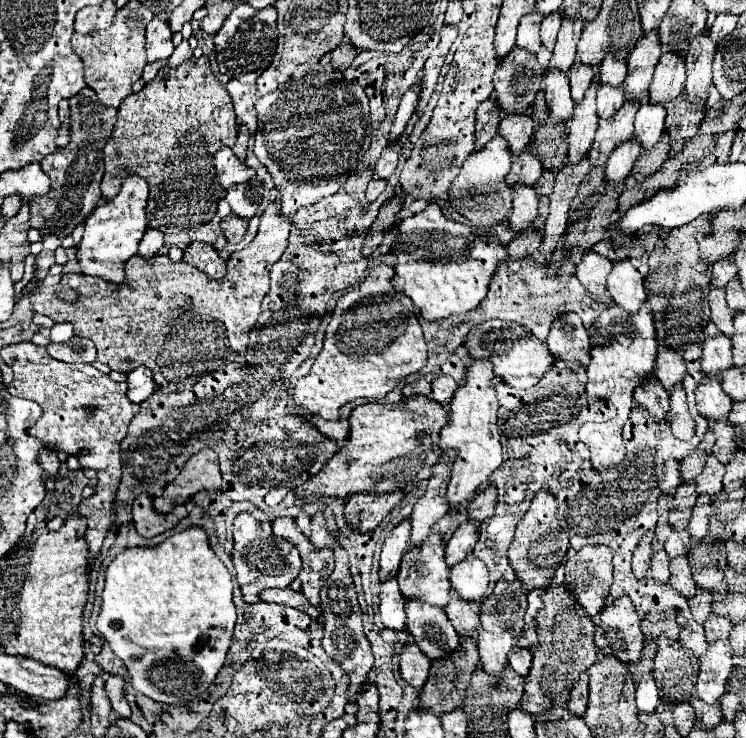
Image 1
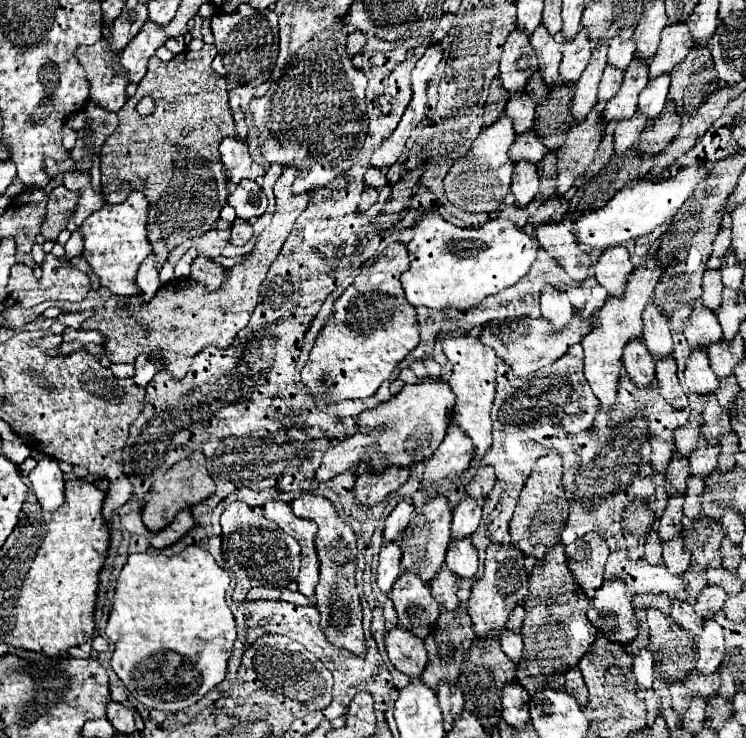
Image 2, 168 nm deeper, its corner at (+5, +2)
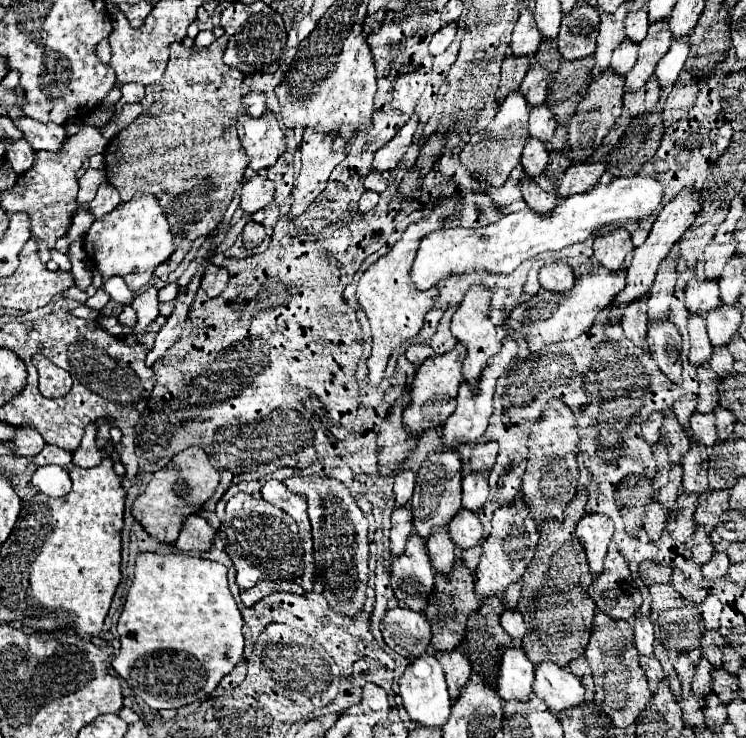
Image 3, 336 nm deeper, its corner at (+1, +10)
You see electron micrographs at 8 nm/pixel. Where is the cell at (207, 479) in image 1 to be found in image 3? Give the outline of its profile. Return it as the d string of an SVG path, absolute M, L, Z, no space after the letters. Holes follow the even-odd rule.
M188 447L182 453L174 455L172 461L152 475L152 481L138 495L132 507L132 515L140 521L140 525L160 543L174 543L180 533L182 519L196 513L216 491L220 481L218 471L210 465L202 447Z

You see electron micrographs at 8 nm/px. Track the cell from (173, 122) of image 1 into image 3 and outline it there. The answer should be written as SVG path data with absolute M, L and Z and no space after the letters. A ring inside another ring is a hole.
M226 35L218 37L206 49L186 49L180 43L170 45L170 61L160 81L146 87L146 97L140 103L152 103L164 99L164 111L158 117L136 117L126 129L114 135L104 151L104 169L108 183L118 189L122 201L130 201L134 193L152 193L158 197L166 219L170 221L170 231L174 233L174 253L168 261L154 270L158 278L168 276L192 247L196 237L206 237L226 213L228 203L234 197L234 191L240 187L244 169L248 167L248 157L240 147L236 135L236 119L244 115L242 107L242 81L244 73L238 73L222 63L222 53L226 49Z

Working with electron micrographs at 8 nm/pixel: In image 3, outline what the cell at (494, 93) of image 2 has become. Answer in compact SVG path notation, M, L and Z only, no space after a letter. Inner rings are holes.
M506 57L502 63L502 79L500 79L500 89L496 93L498 103L512 91L518 91L520 81L524 79L526 71L530 67L530 59L528 57Z

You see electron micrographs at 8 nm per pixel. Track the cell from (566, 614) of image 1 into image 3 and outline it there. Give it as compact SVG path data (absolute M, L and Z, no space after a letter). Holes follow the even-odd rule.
M578 493L574 501L570 501L570 505L566 507L564 519L552 519L540 525L540 541L532 561L534 565L530 565L530 569L522 577L524 585L518 611L522 613L528 629L522 639L522 649L534 665L542 661L552 661L558 667L566 667L572 659L580 657L588 645L594 619L594 601L588 595L592 575L588 571L584 549L574 535L576 523L584 515L584 505L586 495Z

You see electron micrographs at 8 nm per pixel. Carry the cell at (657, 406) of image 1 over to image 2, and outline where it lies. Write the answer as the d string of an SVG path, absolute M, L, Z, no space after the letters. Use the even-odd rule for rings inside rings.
M632 337L628 341L628 345L624 347L624 367L638 387L642 387L642 389L652 387L654 359L648 353L642 337Z

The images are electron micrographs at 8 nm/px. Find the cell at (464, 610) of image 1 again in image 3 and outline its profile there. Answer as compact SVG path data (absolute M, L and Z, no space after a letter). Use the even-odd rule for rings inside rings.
M438 529L436 533L432 533L430 539L426 541L426 547L432 567L436 569L436 573L446 577L456 563L456 547L448 537L448 529Z

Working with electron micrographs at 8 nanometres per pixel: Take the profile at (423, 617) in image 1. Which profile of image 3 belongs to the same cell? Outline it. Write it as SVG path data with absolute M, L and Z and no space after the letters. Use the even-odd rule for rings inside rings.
M412 535L404 555L392 561L390 585L402 607L424 613L434 589L434 569L418 535Z

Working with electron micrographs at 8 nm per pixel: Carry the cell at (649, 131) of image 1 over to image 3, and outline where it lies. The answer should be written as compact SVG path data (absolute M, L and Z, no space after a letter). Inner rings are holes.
M688 39L684 41L674 41L668 49L668 53L660 59L660 63L656 65L656 79L660 83L660 87L670 87L674 85L674 81L678 79L682 67L684 67L684 61L688 57L688 51L690 51L690 45L688 45Z

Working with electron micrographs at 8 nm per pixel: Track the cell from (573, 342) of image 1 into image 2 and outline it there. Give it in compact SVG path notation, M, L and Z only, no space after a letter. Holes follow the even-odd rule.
M554 285L542 287L540 305L542 305L542 315L556 329L562 329L574 317L574 307L572 307L570 299L566 295L558 295L558 289Z

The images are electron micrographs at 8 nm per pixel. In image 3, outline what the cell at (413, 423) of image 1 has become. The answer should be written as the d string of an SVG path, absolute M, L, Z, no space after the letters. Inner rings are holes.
M458 343L450 353L432 355L418 367L414 381L410 385L412 401L406 405L406 409L402 413L402 423L410 433L422 433L426 429L436 429L436 427L444 425L444 421L446 421L446 417L450 417L450 413L454 413L458 387L462 383L460 369L462 369L464 355L466 355L466 347Z

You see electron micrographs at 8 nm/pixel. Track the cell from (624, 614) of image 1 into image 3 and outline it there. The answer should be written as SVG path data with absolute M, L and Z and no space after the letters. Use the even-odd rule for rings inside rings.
M608 551L604 571L594 579L588 589L596 607L614 619L634 619L642 605L638 587L632 583L630 569L618 551Z

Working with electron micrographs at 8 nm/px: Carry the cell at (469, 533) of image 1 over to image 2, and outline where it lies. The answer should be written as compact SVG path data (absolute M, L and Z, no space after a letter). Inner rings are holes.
M466 497L454 507L452 515L454 515L454 519L452 519L452 537L454 539L468 537L468 535L472 535L476 531L478 523L480 523L482 501Z

